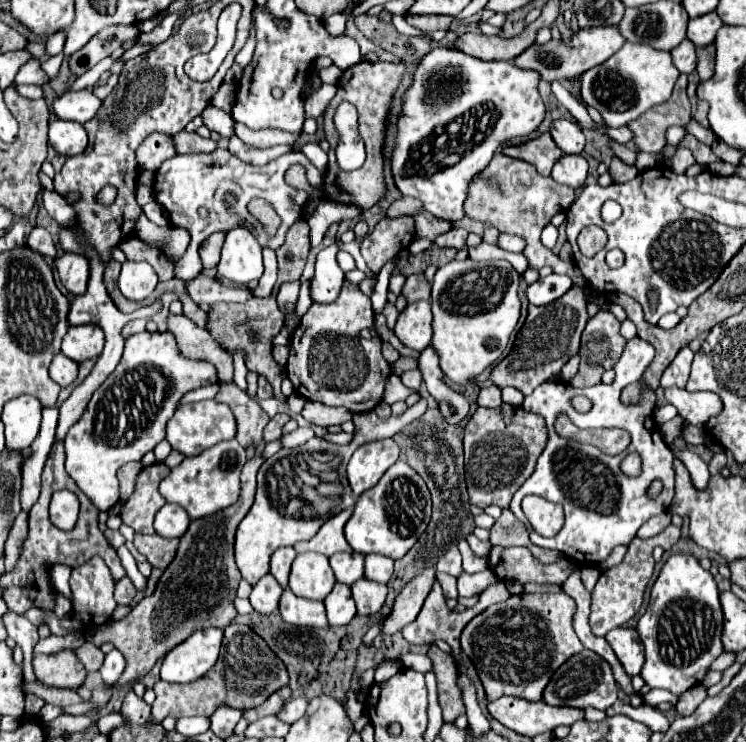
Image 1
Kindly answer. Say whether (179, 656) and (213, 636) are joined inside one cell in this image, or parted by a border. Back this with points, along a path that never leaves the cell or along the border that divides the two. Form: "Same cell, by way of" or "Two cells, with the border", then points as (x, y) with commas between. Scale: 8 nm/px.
Same cell, by way of (196, 652)

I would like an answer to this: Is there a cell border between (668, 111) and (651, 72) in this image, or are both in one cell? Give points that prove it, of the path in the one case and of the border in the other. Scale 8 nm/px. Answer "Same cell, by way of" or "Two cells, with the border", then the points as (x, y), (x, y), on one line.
Two cells, with the border (626, 126), (628, 123), (632, 123), (633, 120), (639, 118), (643, 112), (648, 112), (649, 108), (669, 100), (680, 73)

